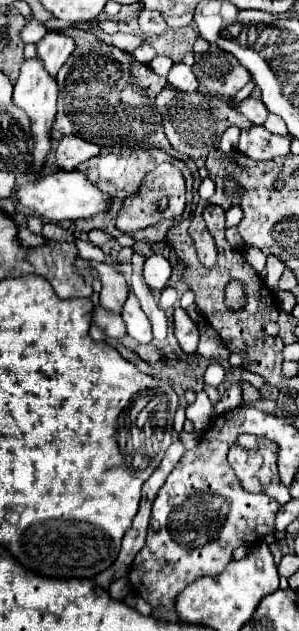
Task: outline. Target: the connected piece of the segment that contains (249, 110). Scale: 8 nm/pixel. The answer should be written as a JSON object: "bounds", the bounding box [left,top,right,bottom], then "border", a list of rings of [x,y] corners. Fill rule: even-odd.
{"bounds":[237,97,269,125],"border":[[[247,97],[243,103],[239,103],[237,111],[243,113],[253,125],[263,125],[265,119],[267,119],[267,113],[269,113],[267,107],[263,105],[263,101],[259,101],[259,99],[251,99],[251,97]]]}

